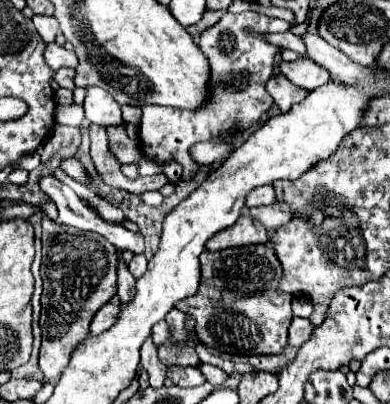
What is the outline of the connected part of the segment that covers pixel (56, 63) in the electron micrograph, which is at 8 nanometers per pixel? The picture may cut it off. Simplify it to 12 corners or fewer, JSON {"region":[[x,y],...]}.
{"region":[[47,45],[45,61],[53,71],[77,67],[75,51]]}

